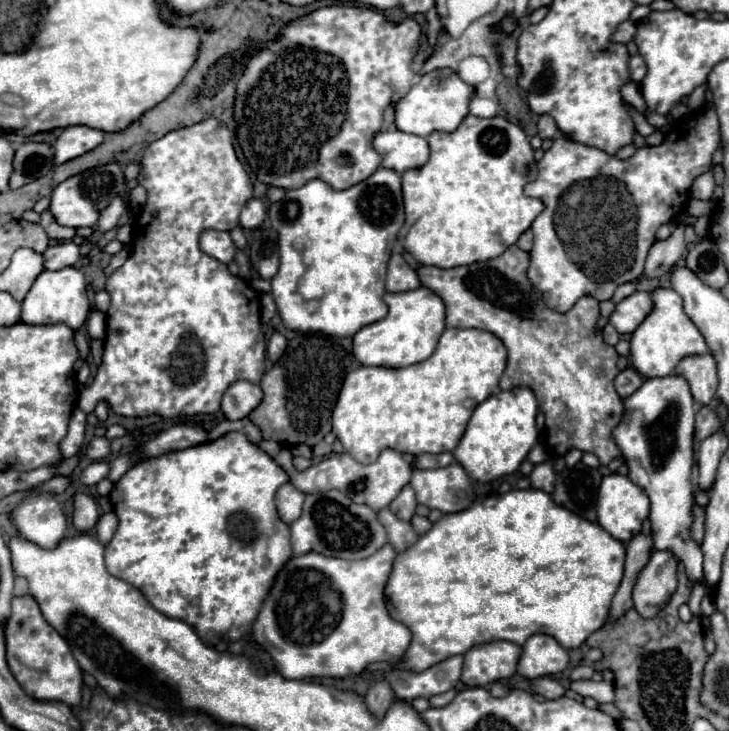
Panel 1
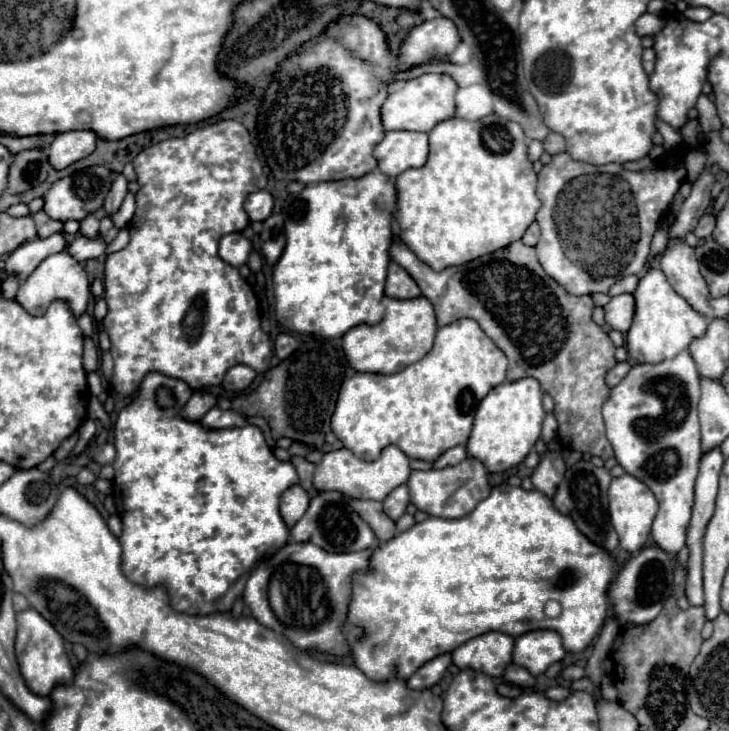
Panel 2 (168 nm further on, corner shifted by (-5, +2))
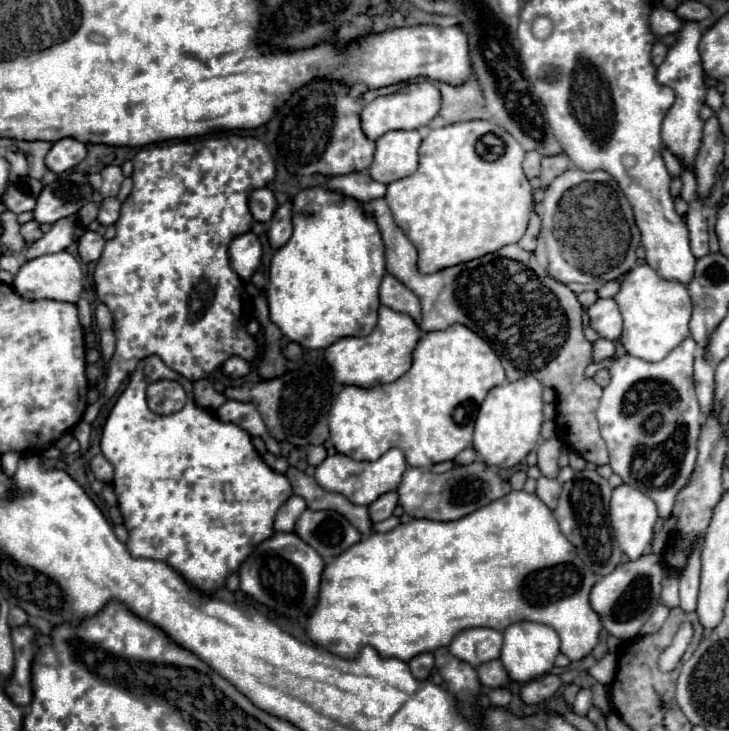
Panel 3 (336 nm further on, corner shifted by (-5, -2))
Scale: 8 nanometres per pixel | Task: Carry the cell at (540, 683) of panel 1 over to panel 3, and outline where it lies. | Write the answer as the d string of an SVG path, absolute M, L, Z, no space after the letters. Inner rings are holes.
M498 659L494 661L488 661L488 663L482 663L478 669L478 679L484 687L488 689L496 689L496 687L502 687L502 685L508 685L510 679L506 677L506 673L502 673L502 665L498 665Z

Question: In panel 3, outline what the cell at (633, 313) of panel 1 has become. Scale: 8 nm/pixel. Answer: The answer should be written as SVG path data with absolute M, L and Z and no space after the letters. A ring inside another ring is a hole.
M598 299L588 307L590 327L602 337L602 339L618 339L622 333L622 315L614 299Z

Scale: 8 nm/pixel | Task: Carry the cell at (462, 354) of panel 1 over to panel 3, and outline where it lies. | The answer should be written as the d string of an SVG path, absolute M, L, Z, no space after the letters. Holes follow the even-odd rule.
M450 325L444 331L430 331L420 337L412 353L412 367L394 383L380 385L374 389L360 389L348 385L340 391L338 399L330 409L330 441L338 453L354 457L356 461L376 461L386 449L398 447L404 451L410 467L428 469L436 463L454 459L462 449L472 443L472 429L478 409L486 393L494 385L504 385L506 375L502 363L474 331L466 325Z

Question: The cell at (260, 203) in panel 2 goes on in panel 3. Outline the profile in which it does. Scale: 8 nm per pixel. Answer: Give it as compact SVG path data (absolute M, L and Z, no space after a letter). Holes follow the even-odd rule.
M256 189L250 195L250 213L256 221L270 221L276 211L276 199L270 189Z

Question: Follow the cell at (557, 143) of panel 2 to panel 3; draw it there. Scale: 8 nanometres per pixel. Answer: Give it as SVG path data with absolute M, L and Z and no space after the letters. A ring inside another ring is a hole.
M562 155L562 157L544 157L542 159L542 173L540 173L540 187L546 189L558 175L568 171L572 161Z

